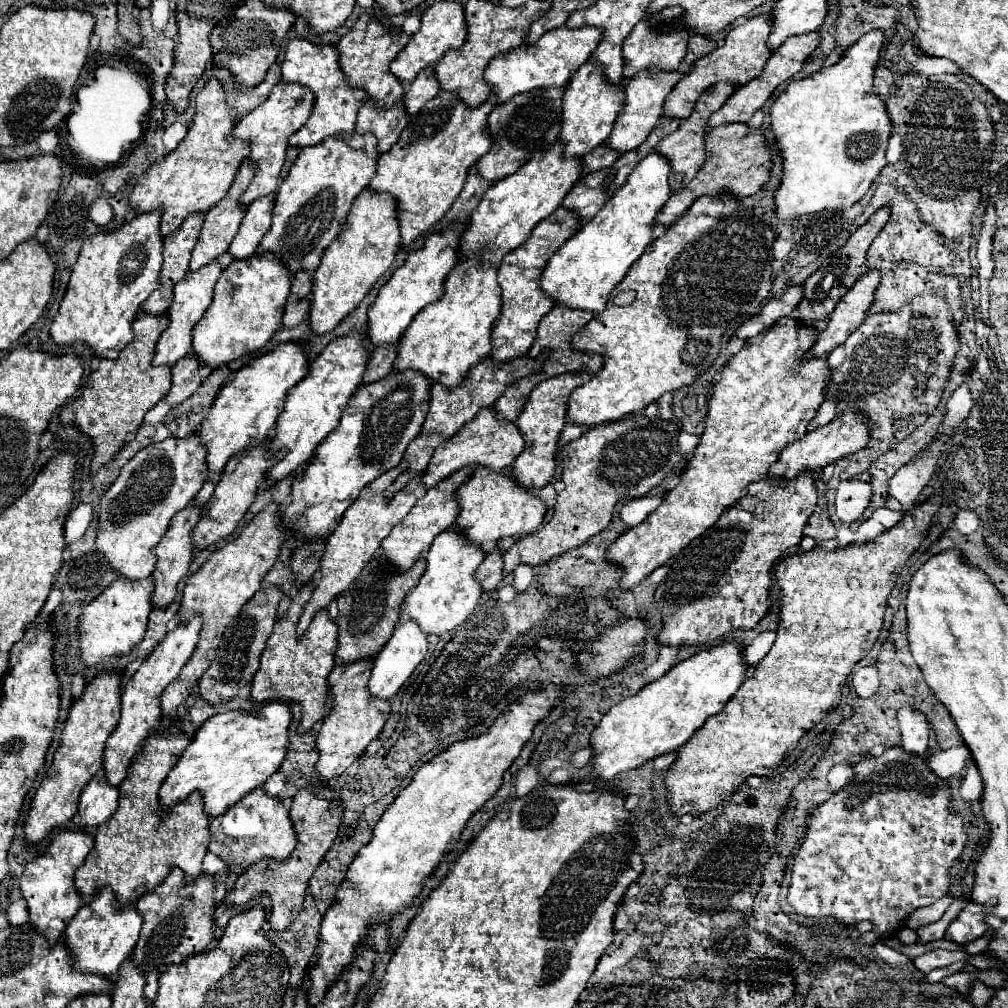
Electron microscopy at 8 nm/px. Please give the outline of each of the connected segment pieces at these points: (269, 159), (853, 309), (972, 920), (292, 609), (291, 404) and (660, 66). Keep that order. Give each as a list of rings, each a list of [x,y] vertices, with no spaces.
[[[279,82],[269,100],[263,102],[259,108],[255,108],[253,112],[249,112],[247,116],[243,116],[235,128],[233,128],[233,138],[239,140],[247,140],[247,144],[251,144],[251,154],[249,160],[253,160],[257,164],[255,176],[249,184],[249,188],[245,190],[245,194],[241,196],[239,204],[241,206],[249,206],[253,200],[267,196],[271,192],[277,192],[279,188],[279,172],[281,166],[285,162],[285,152],[287,152],[287,140],[293,132],[297,132],[309,118],[311,114],[311,104],[313,104],[313,96],[311,92],[307,92],[307,88],[303,88],[301,84],[283,84]]]
[[[869,270],[853,284],[853,288],[845,296],[841,296],[841,300],[837,302],[831,314],[829,324],[825,326],[825,330],[819,332],[817,342],[809,348],[805,360],[819,358],[819,356],[823,358],[831,354],[837,346],[841,346],[847,340],[851,332],[855,332],[855,328],[865,320],[865,312],[873,302],[873,292],[879,280],[881,280],[879,272]]]
[[[967,902],[961,910],[959,918],[955,918],[945,932],[945,940],[953,940],[959,944],[969,944],[977,938],[981,938],[987,932],[985,924],[985,908],[975,902]]]
[[[313,582],[305,584],[299,594],[291,600],[287,614],[275,622],[275,628],[267,640],[267,646],[261,654],[261,668],[257,670],[251,684],[251,702],[269,702],[269,700],[293,700],[301,706],[299,734],[309,732],[317,722],[321,722],[331,712],[331,698],[327,692],[327,676],[333,670],[333,654],[337,648],[337,626],[329,620],[329,612],[317,612],[311,626],[303,634],[303,640],[297,638],[295,628],[297,620],[303,614],[305,598],[311,598]]]
[[[355,332],[351,336],[333,340],[311,362],[309,374],[287,392],[285,408],[277,416],[277,422],[275,422],[277,432],[269,442],[269,454],[277,454],[283,448],[287,448],[289,452],[285,454],[285,458],[277,460],[273,468],[265,472],[263,490],[271,490],[277,482],[293,474],[293,470],[307,466],[315,454],[315,448],[339,426],[343,410],[347,408],[355,390],[361,386],[363,368],[367,366],[367,360],[369,360],[369,352],[361,344],[363,334],[365,332]]]
[[[667,8],[663,12],[659,12],[655,18],[649,20],[641,20],[631,34],[627,36],[627,40],[623,42],[623,76],[625,78],[633,78],[635,74],[649,70],[649,72],[673,72],[681,66],[681,60],[685,58],[687,52],[687,38],[689,32],[687,30],[671,30],[667,34],[655,34],[653,26],[665,24],[675,20],[681,14],[681,8]]]

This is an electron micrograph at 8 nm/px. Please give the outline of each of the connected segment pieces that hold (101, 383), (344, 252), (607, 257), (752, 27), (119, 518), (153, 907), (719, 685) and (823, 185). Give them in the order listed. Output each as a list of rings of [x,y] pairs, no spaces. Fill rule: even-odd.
[[[139,314],[133,322],[133,342],[123,348],[117,360],[101,360],[97,370],[89,374],[81,396],[61,410],[59,424],[77,426],[93,444],[95,454],[91,460],[91,476],[95,476],[97,470],[119,452],[125,436],[135,432],[141,426],[143,416],[167,394],[167,388],[171,386],[171,368],[151,364],[155,342],[167,324],[169,320],[165,314]]]
[[[361,192],[351,206],[343,232],[323,252],[323,260],[313,274],[313,290],[309,298],[309,328],[323,336],[355,310],[371,286],[389,270],[399,250],[399,224],[395,220],[395,200],[387,194]]]
[[[651,152],[643,158],[627,176],[625,184],[605,202],[599,214],[549,258],[541,276],[541,292],[555,304],[573,310],[589,310],[595,316],[601,314],[615,284],[623,280],[629,266],[653,240],[655,214],[671,196],[667,176],[669,164],[663,156]]]
[[[765,14],[755,16],[755,18],[747,18],[747,20],[743,20],[741,26],[733,28],[725,36],[725,44],[721,48],[715,48],[711,54],[695,60],[691,70],[687,72],[687,76],[683,76],[683,80],[679,80],[675,84],[675,88],[671,90],[671,94],[667,96],[667,100],[663,104],[663,118],[685,120],[691,114],[699,94],[717,82],[731,82],[739,88],[739,86],[745,86],[747,82],[751,82],[753,78],[759,78],[767,58],[771,56],[771,52],[767,52],[767,42],[765,42],[767,32],[771,32],[769,28],[771,26],[767,24]]]
[[[195,434],[187,438],[169,438],[165,440],[165,448],[151,444],[139,450],[123,468],[119,478],[111,484],[111,488],[99,498],[97,506],[97,550],[111,566],[111,570],[127,580],[145,580],[155,570],[155,552],[153,548],[161,540],[163,532],[167,530],[171,518],[183,510],[195,494],[205,484],[203,478],[205,470],[205,448],[201,446]]]
[[[173,868],[171,874],[135,904],[139,916],[143,918],[143,928],[135,950],[131,952],[131,962],[139,972],[147,974],[153,970],[163,972],[169,964],[183,964],[189,956],[203,952],[213,938],[213,894],[215,884],[211,876],[197,878],[195,884],[183,884],[183,872]]]
[[[733,640],[721,642],[679,662],[635,696],[615,704],[591,732],[591,774],[601,780],[613,780],[657,756],[675,752],[709,716],[725,708],[739,684],[743,684],[745,670],[743,648]]]
[[[869,32],[861,36],[837,64],[827,70],[819,70],[803,80],[793,80],[775,98],[771,106],[769,130],[775,134],[783,172],[781,184],[775,190],[775,214],[781,220],[795,220],[805,214],[817,214],[823,210],[845,210],[859,202],[869,190],[871,182],[879,176],[885,162],[885,148],[891,134],[885,104],[873,94],[873,70],[879,62],[883,46],[883,32]]]

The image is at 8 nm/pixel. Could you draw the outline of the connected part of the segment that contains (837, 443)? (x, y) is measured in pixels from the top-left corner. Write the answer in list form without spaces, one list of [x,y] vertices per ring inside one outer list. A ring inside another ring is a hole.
[[[855,412],[843,414],[843,416],[835,418],[835,420],[831,420],[829,424],[825,424],[823,428],[817,428],[817,430],[813,430],[813,432],[807,432],[807,434],[805,434],[801,440],[797,440],[795,444],[789,444],[789,446],[781,452],[777,464],[771,466],[767,478],[779,480],[779,482],[781,482],[781,480],[783,480],[783,482],[795,480],[801,472],[821,470],[821,468],[825,468],[827,464],[833,464],[833,462],[837,462],[839,458],[843,458],[843,456],[847,456],[847,454],[859,452],[859,450],[867,444],[867,440],[869,440],[867,420],[863,420],[863,416],[855,416]]]

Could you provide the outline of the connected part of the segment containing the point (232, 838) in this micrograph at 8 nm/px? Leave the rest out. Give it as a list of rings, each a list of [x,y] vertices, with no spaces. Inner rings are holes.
[[[255,788],[241,802],[233,804],[225,814],[213,818],[209,832],[211,840],[207,850],[217,854],[229,868],[237,866],[241,870],[261,860],[283,862],[291,856],[291,852],[297,846],[297,836],[289,820],[287,808],[277,798],[267,796],[261,788]]]

